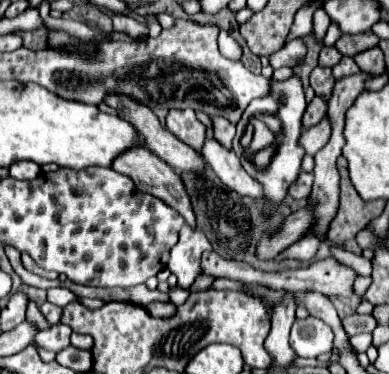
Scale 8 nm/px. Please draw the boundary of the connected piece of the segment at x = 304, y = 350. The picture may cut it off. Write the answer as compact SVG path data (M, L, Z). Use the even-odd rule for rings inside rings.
M314 316L296 320L290 332L290 346L300 358L318 358L320 354L330 352L332 340L332 328Z

